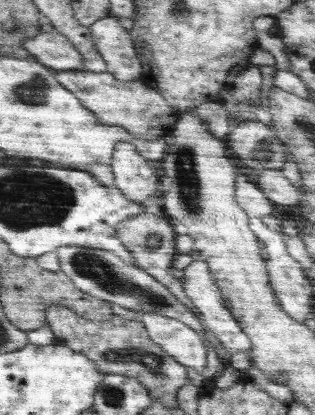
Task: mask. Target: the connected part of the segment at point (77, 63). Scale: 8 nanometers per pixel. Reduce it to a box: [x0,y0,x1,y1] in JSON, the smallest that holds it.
[24,30,84,70]

